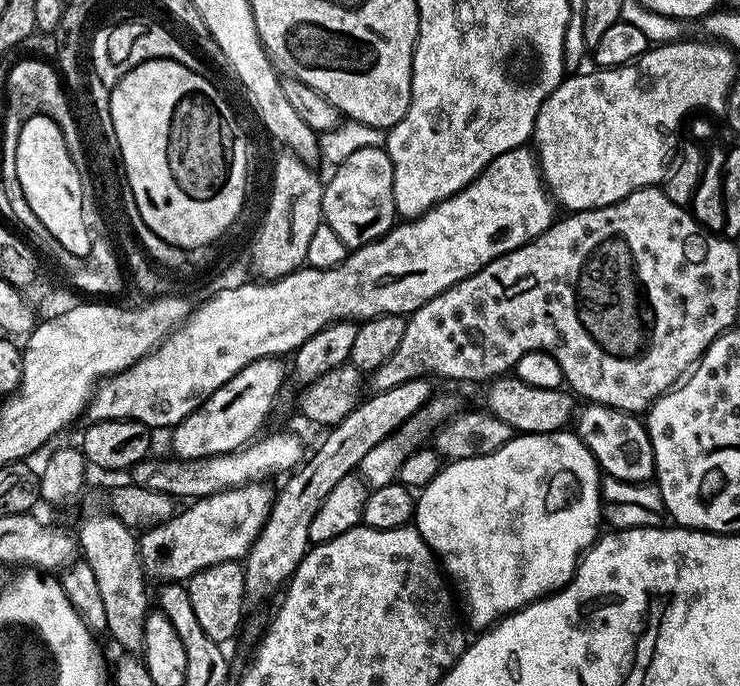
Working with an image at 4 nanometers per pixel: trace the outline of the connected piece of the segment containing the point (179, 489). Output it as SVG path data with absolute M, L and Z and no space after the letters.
M274 432L270 436L261 435L250 444L244 445L236 452L227 452L206 458L193 460L152 460L145 458L137 461L130 469L131 483L150 490L164 492L167 496L179 498L188 496L192 500L200 500L210 494L225 492L228 488L237 488L243 484L268 482L279 472L291 473L300 467L306 459L304 444L292 432Z

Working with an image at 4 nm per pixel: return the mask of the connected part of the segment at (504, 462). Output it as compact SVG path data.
M575 431L516 434L510 442L506 442L506 446L502 446L502 450L494 450L494 454L482 454L482 458L466 458L445 463L436 477L425 488L419 489L415 497L414 526L433 553L442 558L443 571L450 577L451 583L455 587L457 584L464 591L465 613L463 612L463 615L466 617L467 627L487 630L496 621L509 616L511 612L517 612L520 608L525 608L527 604L533 604L535 600L541 600L544 596L560 591L572 581L572 576L577 566L580 565L580 557L596 543L602 532L602 473L596 465L594 454L590 454L590 450L580 441Z

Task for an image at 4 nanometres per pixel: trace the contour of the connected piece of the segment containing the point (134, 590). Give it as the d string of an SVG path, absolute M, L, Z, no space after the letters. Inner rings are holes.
M111 511L96 512L80 524L78 548L83 559L98 578L98 591L106 609L107 635L112 635L128 654L136 654L144 647L144 623L150 611L148 588L144 585L146 573L140 563L138 536Z

